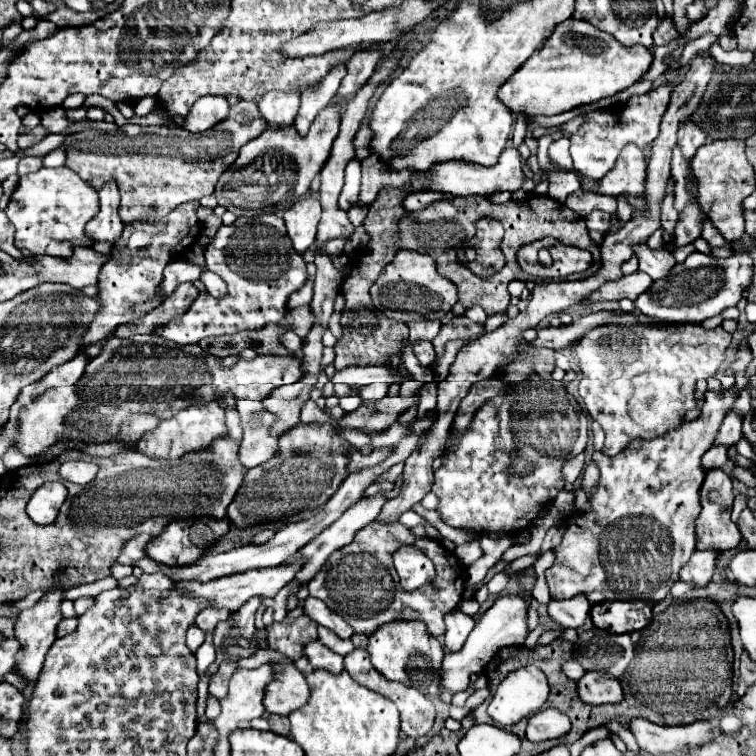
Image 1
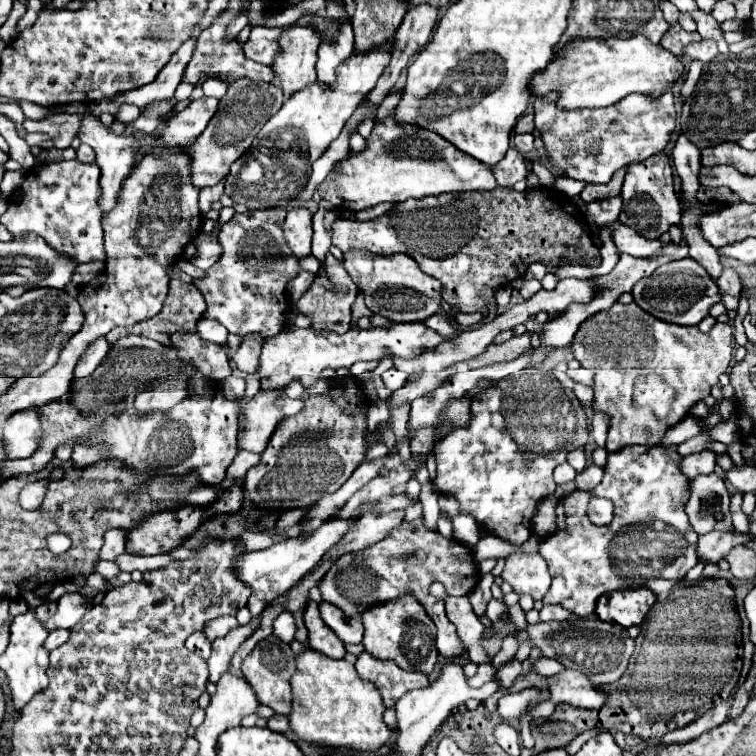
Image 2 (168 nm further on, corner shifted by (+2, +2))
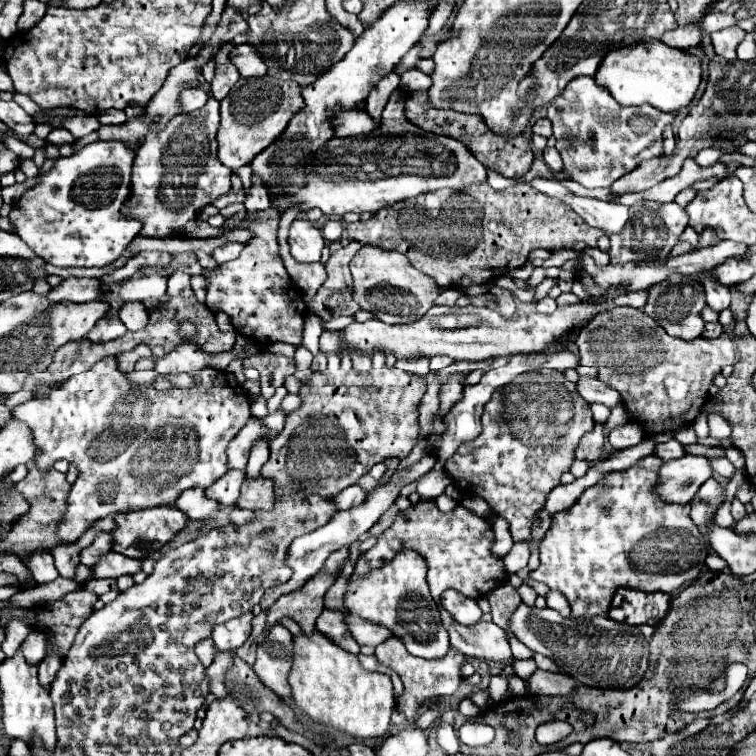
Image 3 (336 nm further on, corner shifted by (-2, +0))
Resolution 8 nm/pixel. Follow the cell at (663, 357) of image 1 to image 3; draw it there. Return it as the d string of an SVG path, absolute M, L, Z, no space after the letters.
M616 307L608 309L608 313L598 313L592 321L588 321L588 325L580 329L574 343L578 345L580 363L598 369L598 379L620 393L624 409L644 427L648 435L664 431L674 433L700 415L704 403L708 401L708 389L714 383L714 377L722 371L722 367L737 362L734 339L728 333L722 333L718 339L698 337L696 341L680 341L664 333L664 329L660 327L646 329L646 325L648 315L644 313L644 309Z

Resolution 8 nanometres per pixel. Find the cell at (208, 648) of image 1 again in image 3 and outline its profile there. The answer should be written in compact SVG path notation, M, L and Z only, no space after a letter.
M244 613L238 619L216 625L214 631L212 631L214 645L218 649L236 649L236 647L240 647L250 635L250 621L252 621L252 613Z

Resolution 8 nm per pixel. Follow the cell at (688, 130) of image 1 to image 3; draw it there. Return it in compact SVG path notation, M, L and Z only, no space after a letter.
M712 271L704 273L704 289L706 289L706 301L716 311L722 311L730 305L730 289L726 285L720 285L720 281L712 281Z

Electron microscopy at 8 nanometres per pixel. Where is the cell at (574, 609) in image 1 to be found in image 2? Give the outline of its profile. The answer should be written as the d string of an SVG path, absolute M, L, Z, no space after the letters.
M544 605L544 609L540 611L540 621L564 621L568 617L570 613L560 605Z

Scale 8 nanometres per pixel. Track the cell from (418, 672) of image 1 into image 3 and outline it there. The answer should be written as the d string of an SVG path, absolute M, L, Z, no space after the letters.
M412 549L400 551L392 563L372 571L368 577L350 575L346 593L346 607L350 613L368 619L376 625L384 625L394 637L400 637L408 653L422 659L440 659L448 653L448 633L440 623L438 605L434 603L426 583L426 563Z

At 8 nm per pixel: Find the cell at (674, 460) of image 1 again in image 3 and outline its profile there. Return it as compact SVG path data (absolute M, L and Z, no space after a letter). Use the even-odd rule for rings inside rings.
M648 455L644 459L640 459L634 467L626 469L626 471L618 471L618 473L610 473L606 479L602 479L600 483L596 483L594 487L586 489L580 499L570 507L570 509L564 509L560 513L556 513L552 517L552 525L550 529L546 531L544 539L540 541L540 567L534 569L530 573L530 579L534 581L542 581L546 583L552 591L558 591L562 593L570 605L571 614L570 617L574 618L592 618L598 615L606 615L608 609L610 609L610 601L612 601L612 595L616 589L620 587L630 587L630 589L640 589L640 591L648 591L648 593L656 593L656 591L662 591L662 593L674 593L674 591L680 591L682 587L686 587L688 583L692 583L704 569L704 559L708 555L708 549L706 549L706 543L704 543L704 535L700 533L700 529L692 523L692 519L688 517L688 509L690 505L672 505L672 503L664 503L660 499L660 495L656 493L656 485L658 485L658 477L660 477L660 465L664 461L656 455ZM604 507L610 509L610 513L604 513ZM672 535L678 535L678 539L668 539Z

